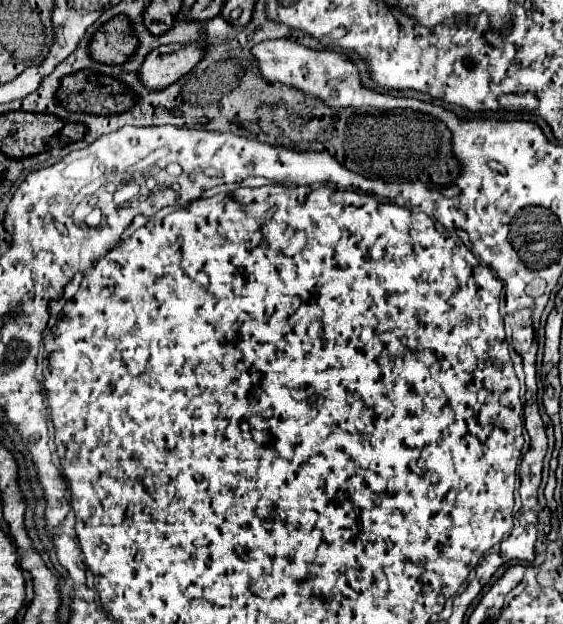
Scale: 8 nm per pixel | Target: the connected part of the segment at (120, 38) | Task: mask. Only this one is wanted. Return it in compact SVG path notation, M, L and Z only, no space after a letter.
M123 16L105 22L91 38L91 60L101 64L123 64L137 48L137 38L129 28L129 20Z

